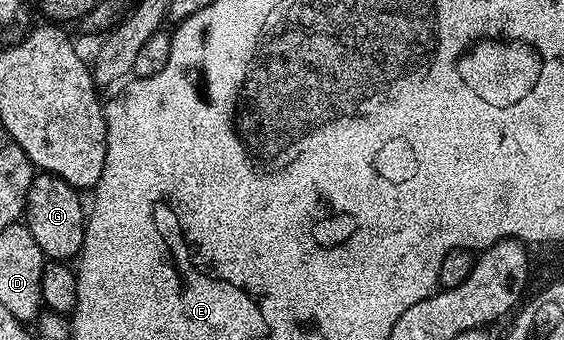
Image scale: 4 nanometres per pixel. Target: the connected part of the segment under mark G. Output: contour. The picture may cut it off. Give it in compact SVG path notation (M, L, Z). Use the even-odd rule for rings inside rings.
M37 172L30 183L28 201L24 204L23 216L34 243L42 247L45 258L52 263L68 263L79 258L84 245L86 205L80 202L81 194L70 183L49 173Z

